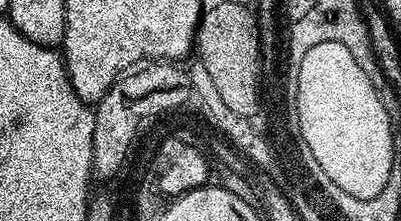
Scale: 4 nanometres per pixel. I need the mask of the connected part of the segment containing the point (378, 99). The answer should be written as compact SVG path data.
M326 41L322 45L314 45L314 49L310 49L305 53L298 72L295 107L302 112L306 145L314 152L314 158L320 159L322 173L326 173L326 177L330 177L330 181L334 181L334 185L338 185L338 189L347 192L352 191L354 197L368 197L378 189L378 185L382 185L382 176L384 175L384 111L379 110L383 105L384 101L381 92L374 85L370 85L370 77L366 77L366 73L362 73L362 65L358 65L358 61L354 61L354 53L350 53L350 49L346 49L346 45L335 43L334 41Z

